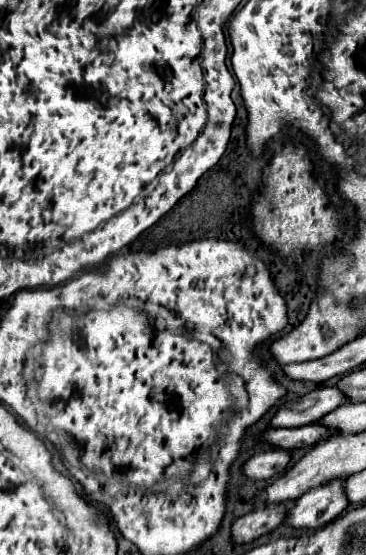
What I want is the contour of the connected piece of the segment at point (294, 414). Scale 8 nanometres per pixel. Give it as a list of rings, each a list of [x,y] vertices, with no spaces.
[[[338,387],[314,389],[298,401],[282,405],[272,417],[272,427],[302,427],[320,421],[328,411],[348,403],[348,397],[338,391]]]

